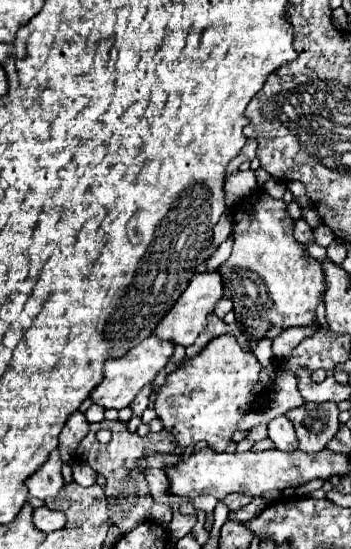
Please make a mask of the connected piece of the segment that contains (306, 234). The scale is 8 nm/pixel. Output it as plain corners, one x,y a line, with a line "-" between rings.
298,219
294,221
294,237
298,239
298,243
312,243
312,227
304,221
304,219

